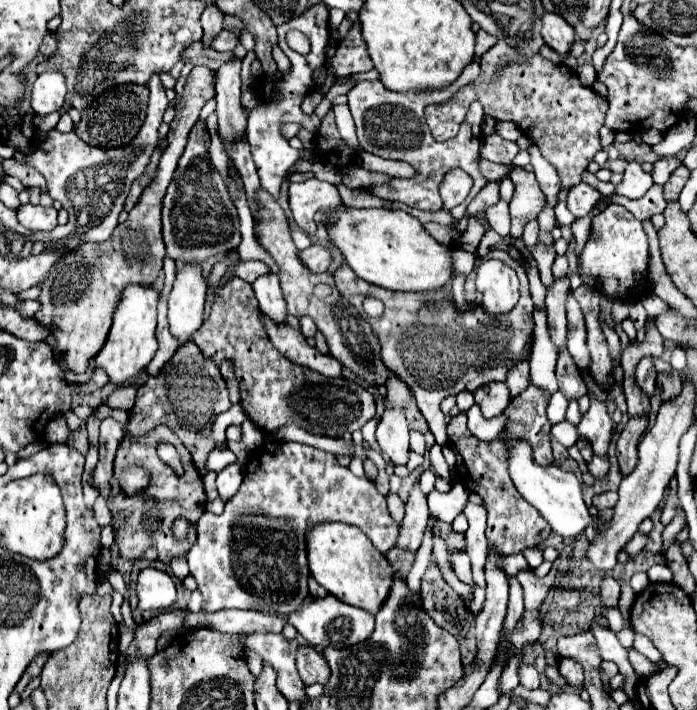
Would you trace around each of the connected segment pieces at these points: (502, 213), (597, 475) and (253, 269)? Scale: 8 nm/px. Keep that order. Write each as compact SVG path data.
M500 199L494 206L486 209L486 217L494 231L503 237L509 236L511 218L507 202Z
M594 455L592 460L588 463L588 468L595 479L601 479L609 471L610 461L608 458L600 458Z
M238 260L236 266L234 266L234 270L232 270L234 276L242 278L248 284L252 284L258 276L264 276L268 272L270 272L270 268L264 262L258 262L258 260L256 262L242 262L242 260Z

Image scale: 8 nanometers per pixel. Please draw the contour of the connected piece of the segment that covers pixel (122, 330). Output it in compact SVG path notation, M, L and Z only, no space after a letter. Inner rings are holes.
M128 284L122 290L118 308L114 310L114 324L108 334L108 340L104 348L98 352L98 356L94 358L96 366L100 366L116 386L126 384L130 378L140 374L158 350L158 340L154 334L156 302L158 302L158 292L154 288L146 288L140 284Z

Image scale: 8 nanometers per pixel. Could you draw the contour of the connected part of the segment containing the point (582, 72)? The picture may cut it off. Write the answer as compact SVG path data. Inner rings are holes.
M578 64L576 74L578 74L580 82L586 84L586 86L592 86L594 80L596 80L596 72L594 72L594 66L592 64Z

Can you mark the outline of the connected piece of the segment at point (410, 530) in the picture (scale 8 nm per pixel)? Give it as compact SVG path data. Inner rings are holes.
M414 484L410 498L406 502L404 520L400 524L400 534L398 534L398 542L396 542L398 548L410 550L410 552L416 552L420 548L424 528L426 528L426 522L428 522L428 514L430 514L430 510L428 510L426 498L420 492L420 486Z

